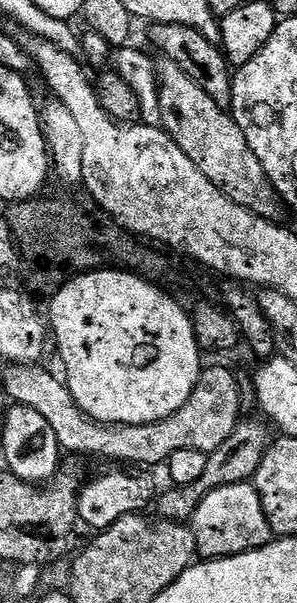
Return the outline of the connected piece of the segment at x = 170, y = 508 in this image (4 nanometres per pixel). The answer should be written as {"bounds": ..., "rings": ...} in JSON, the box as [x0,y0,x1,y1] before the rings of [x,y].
{"bounds":[156,418,272,524],"rings":[[[243,418],[236,425],[236,429],[232,429],[232,437],[228,437],[228,441],[224,441],[224,445],[220,445],[220,449],[209,452],[208,469],[204,469],[203,475],[197,481],[192,481],[192,485],[171,486],[170,491],[164,492],[163,495],[161,492],[157,496],[158,513],[156,515],[158,519],[189,524],[193,520],[196,509],[200,509],[200,501],[204,501],[204,497],[208,497],[208,493],[212,493],[217,487],[240,485],[253,480],[256,469],[260,469],[260,461],[264,461],[264,453],[272,442],[271,428],[261,418],[259,418],[260,420],[256,418]]]}

